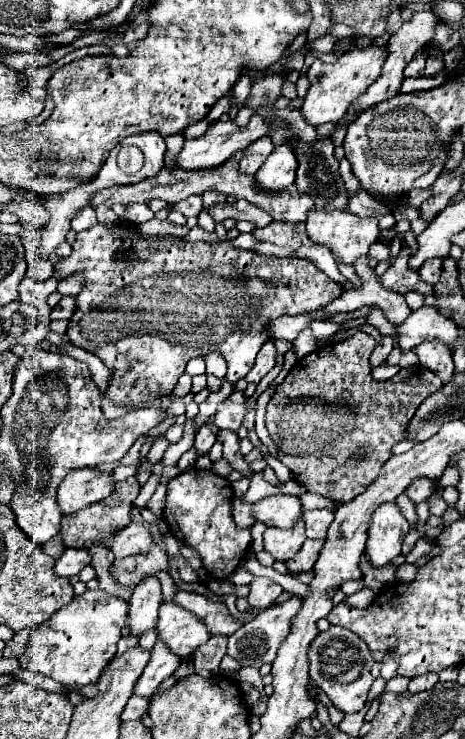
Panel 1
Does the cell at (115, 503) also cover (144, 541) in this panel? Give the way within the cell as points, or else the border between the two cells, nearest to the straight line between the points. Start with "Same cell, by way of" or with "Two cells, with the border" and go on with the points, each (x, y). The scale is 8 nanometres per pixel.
Two cells, with the border (108, 542), (114, 540), (136, 517)

